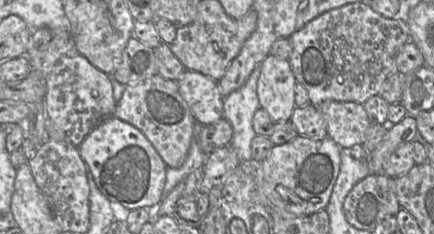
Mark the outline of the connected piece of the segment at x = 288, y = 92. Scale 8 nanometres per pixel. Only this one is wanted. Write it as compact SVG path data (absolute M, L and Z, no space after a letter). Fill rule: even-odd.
M268 55L261 63L257 83L260 108L275 122L290 121L296 107L296 78L288 60Z

